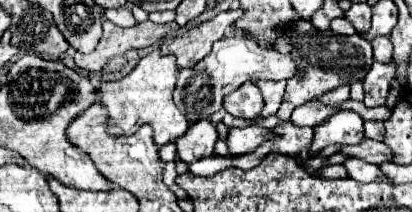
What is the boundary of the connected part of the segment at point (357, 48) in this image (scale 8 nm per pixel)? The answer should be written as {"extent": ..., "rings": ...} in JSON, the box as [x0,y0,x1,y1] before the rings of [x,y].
{"extent":[256,19,372,121],"rings":[[[306,19],[292,21],[288,27],[280,29],[278,37],[272,43],[264,43],[262,39],[256,39],[256,43],[262,47],[276,49],[280,53],[290,53],[292,59],[296,61],[296,75],[288,81],[290,85],[286,87],[284,101],[276,113],[282,121],[288,121],[298,105],[304,105],[306,101],[326,93],[328,89],[334,89],[342,83],[364,79],[364,75],[372,65],[372,45],[366,39],[362,39],[358,33],[350,37],[338,35],[334,31],[322,33]]]}

